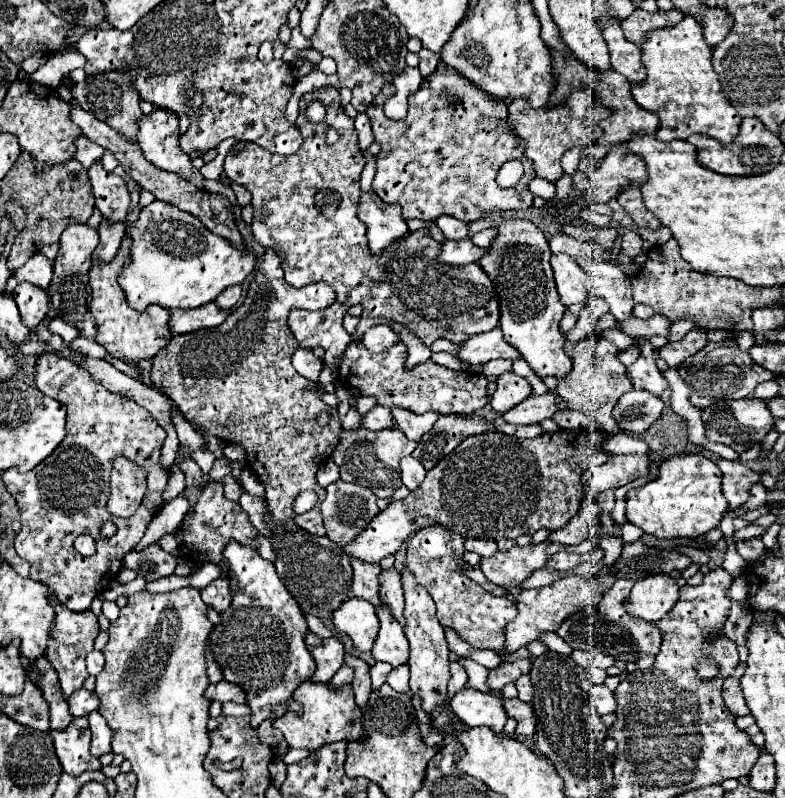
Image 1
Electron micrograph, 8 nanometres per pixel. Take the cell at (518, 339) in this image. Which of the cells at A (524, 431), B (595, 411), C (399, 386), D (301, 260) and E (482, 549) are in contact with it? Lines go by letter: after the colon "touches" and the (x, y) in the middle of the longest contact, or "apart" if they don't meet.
A: apart
B: touches (570, 372)
C: apart
D: touches (495, 290)
E: apart

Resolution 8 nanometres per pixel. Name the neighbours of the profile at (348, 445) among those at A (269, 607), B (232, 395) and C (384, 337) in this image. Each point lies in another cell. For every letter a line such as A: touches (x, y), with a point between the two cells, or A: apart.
A: apart
B: touches (336, 444)
C: apart

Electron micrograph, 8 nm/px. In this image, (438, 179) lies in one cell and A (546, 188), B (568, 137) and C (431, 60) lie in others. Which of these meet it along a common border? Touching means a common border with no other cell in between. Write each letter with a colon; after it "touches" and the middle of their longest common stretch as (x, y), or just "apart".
A: touches (529, 185)
B: touches (522, 139)
C: touches (433, 71)

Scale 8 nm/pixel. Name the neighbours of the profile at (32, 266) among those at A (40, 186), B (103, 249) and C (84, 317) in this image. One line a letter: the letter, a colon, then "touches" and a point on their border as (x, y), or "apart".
A: touches (26, 262)
B: apart
C: touches (52, 275)

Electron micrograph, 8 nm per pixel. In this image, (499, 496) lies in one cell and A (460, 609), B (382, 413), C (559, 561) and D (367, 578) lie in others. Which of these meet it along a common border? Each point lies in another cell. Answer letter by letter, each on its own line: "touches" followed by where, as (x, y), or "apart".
A: touches (441, 526)
B: apart
C: apart
D: touches (365, 562)

